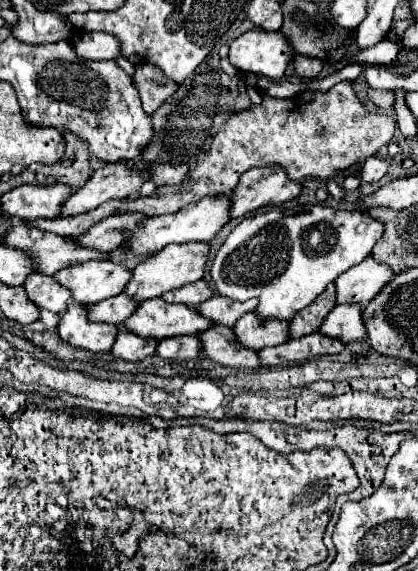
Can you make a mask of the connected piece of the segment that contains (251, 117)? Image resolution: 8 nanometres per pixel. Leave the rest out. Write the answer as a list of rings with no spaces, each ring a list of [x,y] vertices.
[[[348,81],[336,83],[328,91],[310,91],[304,89],[292,99],[276,99],[262,93],[262,105],[250,105],[244,111],[238,111],[228,117],[224,127],[214,135],[210,149],[204,159],[196,163],[196,169],[188,171],[180,185],[162,185],[150,197],[138,199],[112,199],[110,203],[102,203],[94,211],[72,215],[72,217],[56,217],[56,219],[36,219],[28,221],[28,225],[38,227],[42,231],[54,231],[64,237],[84,235],[98,221],[114,215],[116,211],[138,211],[144,215],[164,215],[180,211],[182,207],[200,201],[206,195],[232,193],[240,175],[252,167],[264,167],[270,163],[280,165],[290,179],[304,177],[320,177],[330,179],[342,173],[356,173],[362,169],[364,161],[382,145],[388,145],[394,135],[396,123],[390,115],[370,113],[354,95]]]

